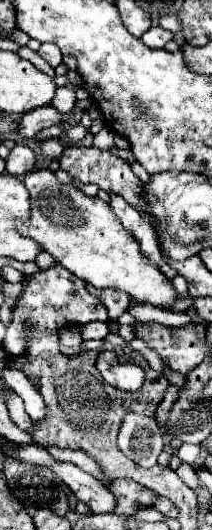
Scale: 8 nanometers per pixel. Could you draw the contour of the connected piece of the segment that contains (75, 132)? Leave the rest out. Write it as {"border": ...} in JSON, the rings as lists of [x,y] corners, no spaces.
{"border":[[[76,124],[76,126],[72,126],[72,128],[64,134],[62,144],[64,144],[64,146],[68,146],[70,142],[78,142],[78,140],[82,140],[86,134],[88,134],[88,132],[86,132],[86,128],[84,128],[82,124]]]}

